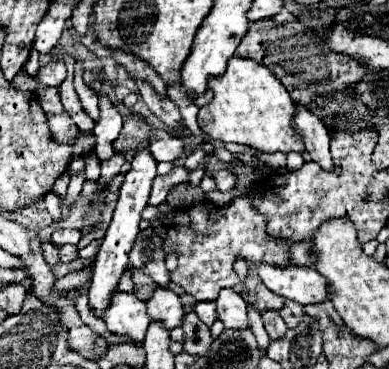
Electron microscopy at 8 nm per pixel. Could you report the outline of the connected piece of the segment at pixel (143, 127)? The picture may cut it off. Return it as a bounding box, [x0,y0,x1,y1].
[112,114,184,162]

